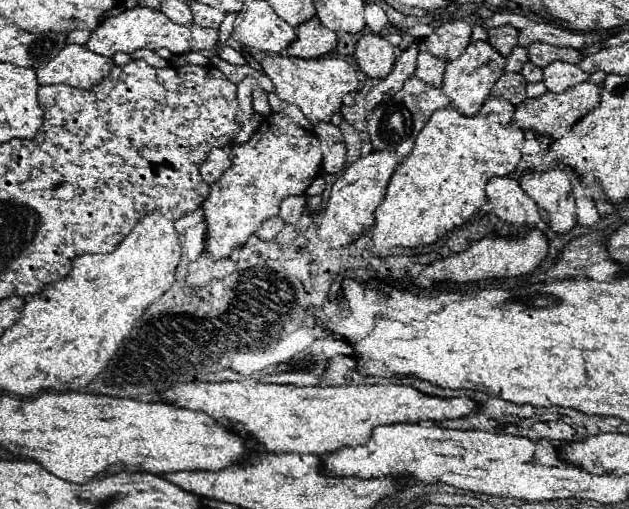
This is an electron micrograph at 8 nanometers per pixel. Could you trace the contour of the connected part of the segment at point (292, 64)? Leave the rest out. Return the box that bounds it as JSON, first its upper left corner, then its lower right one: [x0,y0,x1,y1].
[261,54,359,124]

